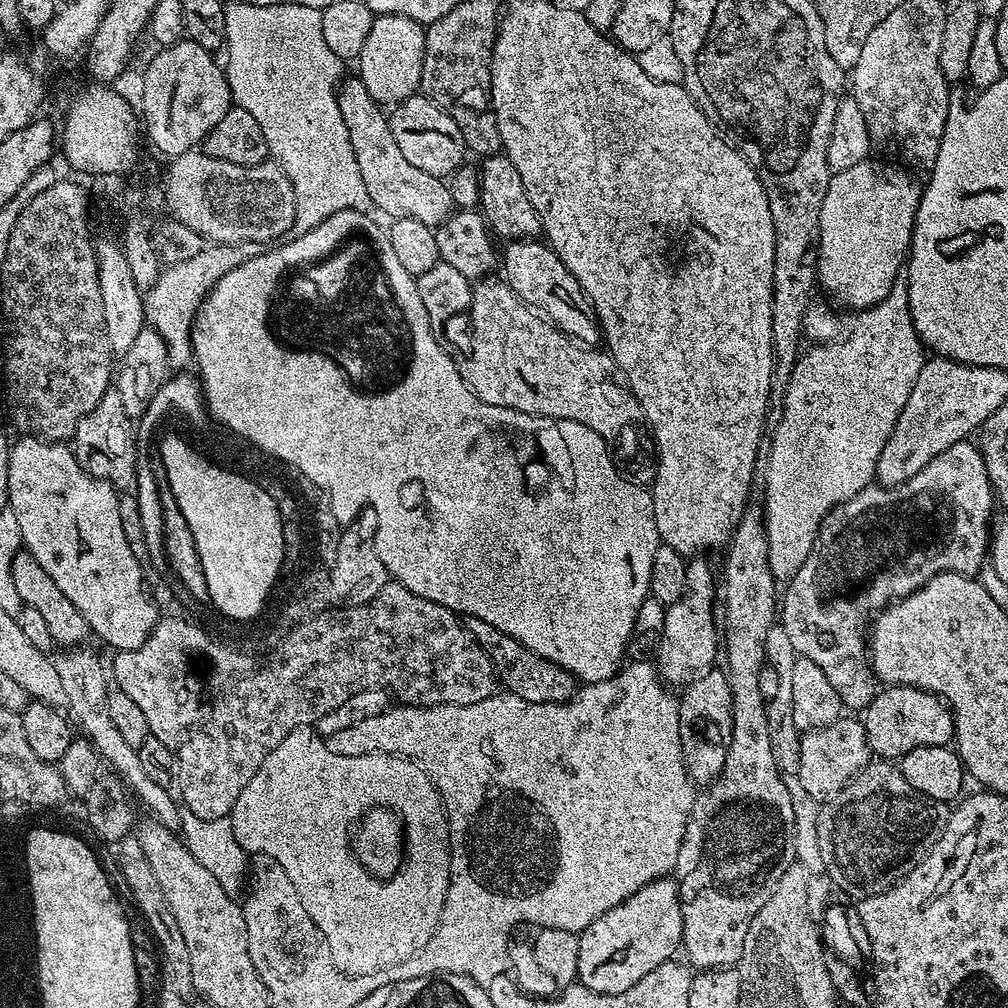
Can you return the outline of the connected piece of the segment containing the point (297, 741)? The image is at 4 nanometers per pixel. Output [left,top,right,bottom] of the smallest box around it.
[230,727,452,975]

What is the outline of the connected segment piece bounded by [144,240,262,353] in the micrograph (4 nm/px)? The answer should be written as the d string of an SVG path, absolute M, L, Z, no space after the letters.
M243 240L237 244L213 243L202 249L195 258L167 265L144 296L144 315L147 323L155 328L157 334L166 341L173 353L187 353L190 348L192 321L196 319L196 311L200 309L200 304L209 290L226 273L234 270L234 266L254 258L261 251L261 244L249 240Z

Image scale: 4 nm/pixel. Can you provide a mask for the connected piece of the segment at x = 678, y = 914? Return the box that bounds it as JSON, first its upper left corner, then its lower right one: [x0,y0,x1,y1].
[576,878,682,994]

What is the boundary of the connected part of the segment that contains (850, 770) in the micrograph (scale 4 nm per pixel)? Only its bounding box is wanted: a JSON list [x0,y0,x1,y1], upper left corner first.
[798,718,870,802]

